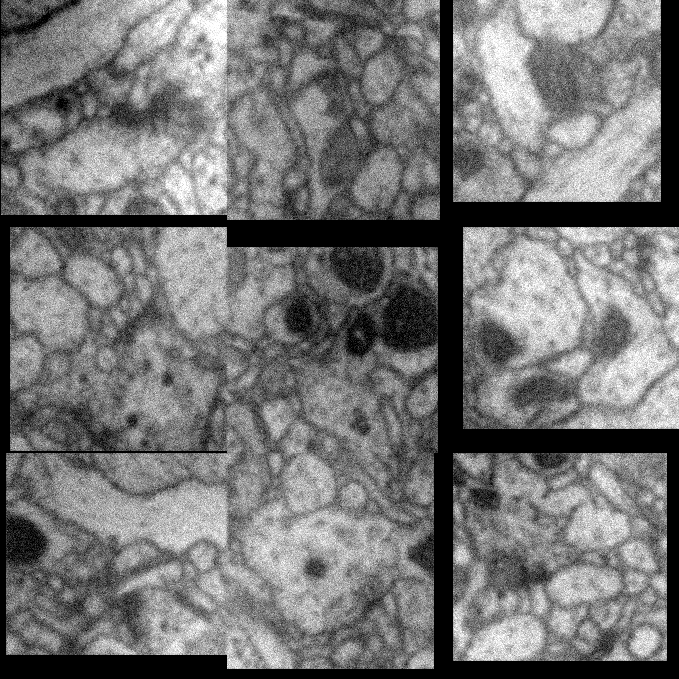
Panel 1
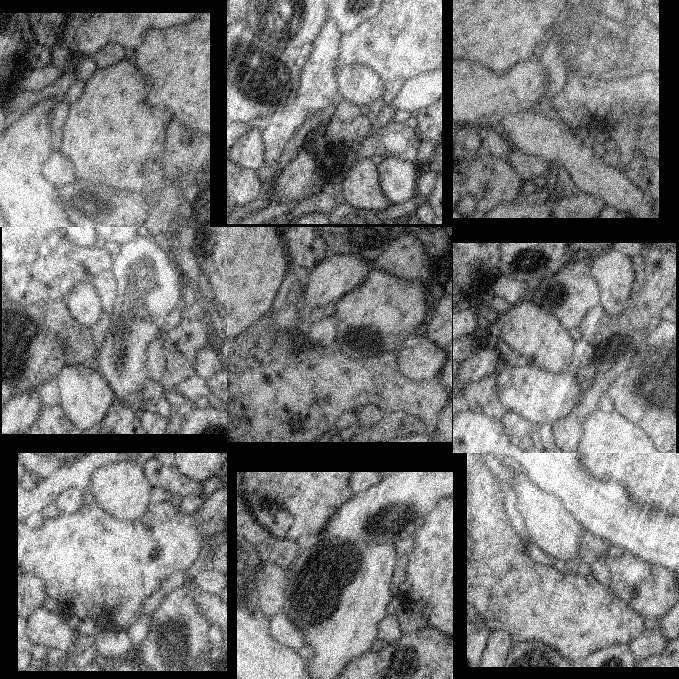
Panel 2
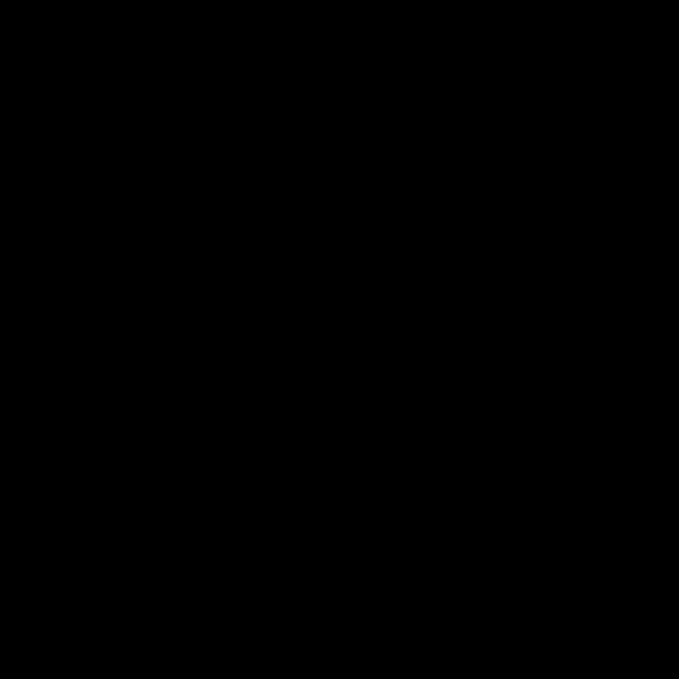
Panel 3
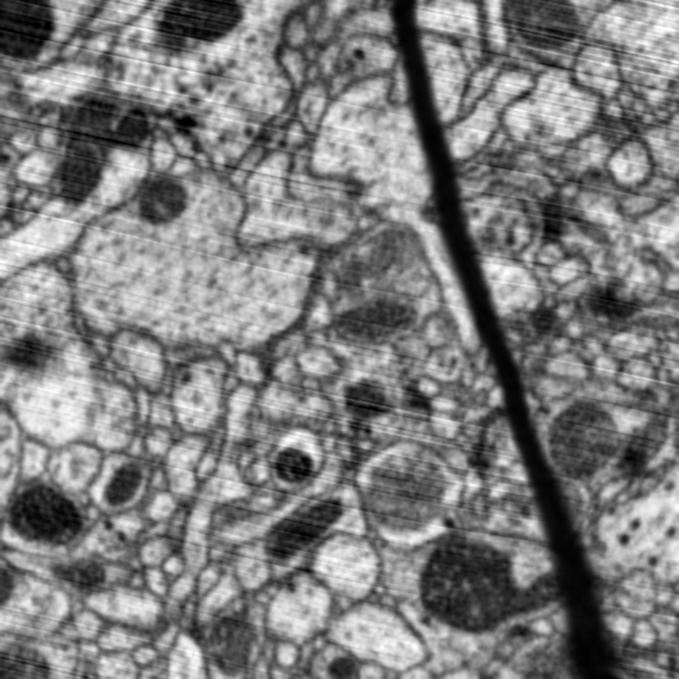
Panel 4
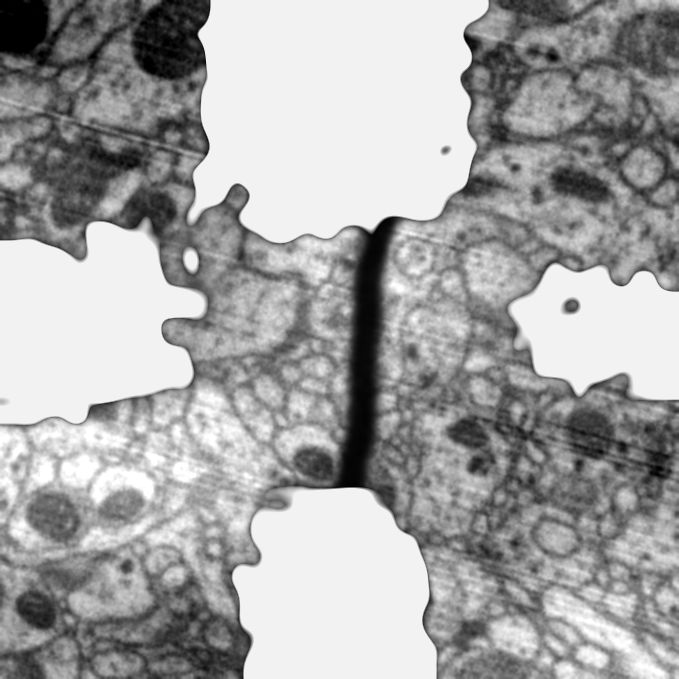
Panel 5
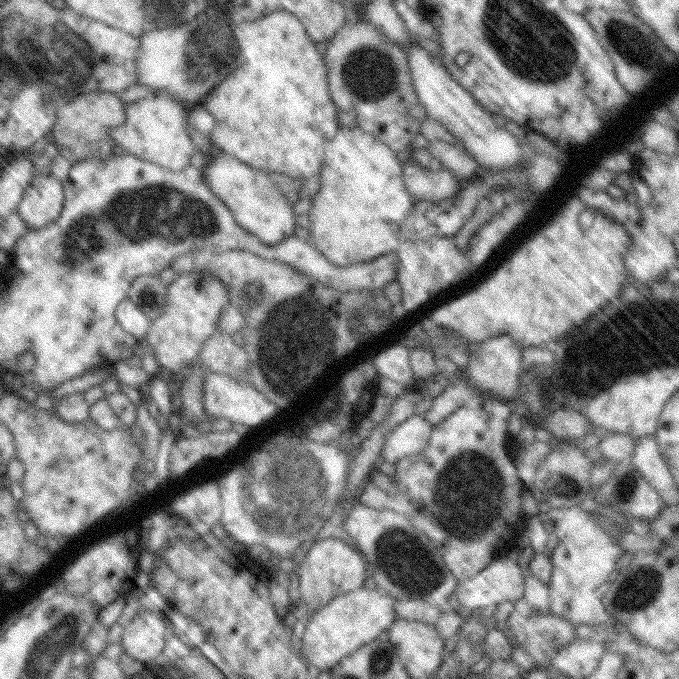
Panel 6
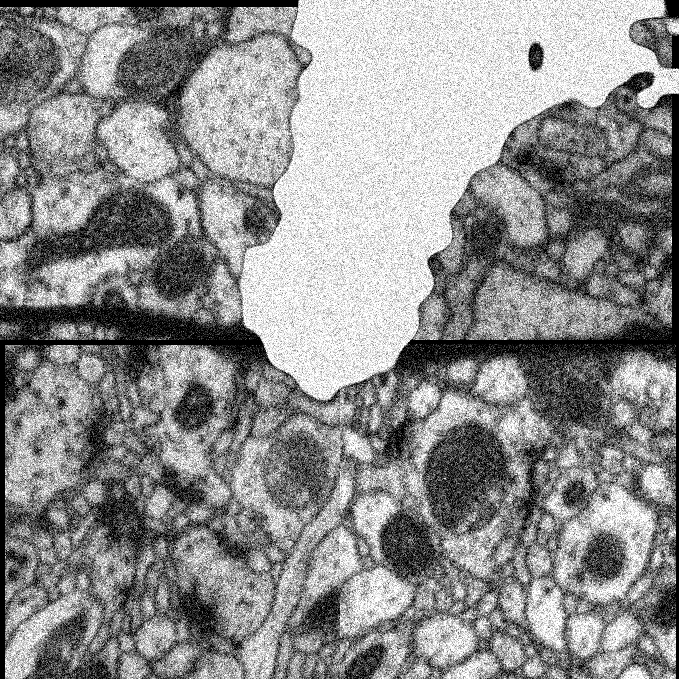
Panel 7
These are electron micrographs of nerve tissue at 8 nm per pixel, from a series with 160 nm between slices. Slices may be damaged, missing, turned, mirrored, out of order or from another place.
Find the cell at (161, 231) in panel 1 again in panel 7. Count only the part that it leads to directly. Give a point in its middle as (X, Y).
(253, 109)

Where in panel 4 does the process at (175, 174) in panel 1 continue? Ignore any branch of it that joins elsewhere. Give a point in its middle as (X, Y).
(35, 453)

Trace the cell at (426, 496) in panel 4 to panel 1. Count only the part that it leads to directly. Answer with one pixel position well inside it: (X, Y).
(477, 463)

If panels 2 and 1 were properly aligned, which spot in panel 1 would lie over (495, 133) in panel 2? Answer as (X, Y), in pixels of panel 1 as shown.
(152, 567)

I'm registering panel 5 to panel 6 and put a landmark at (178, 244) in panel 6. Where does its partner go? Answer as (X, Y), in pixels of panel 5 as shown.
(504, 212)

